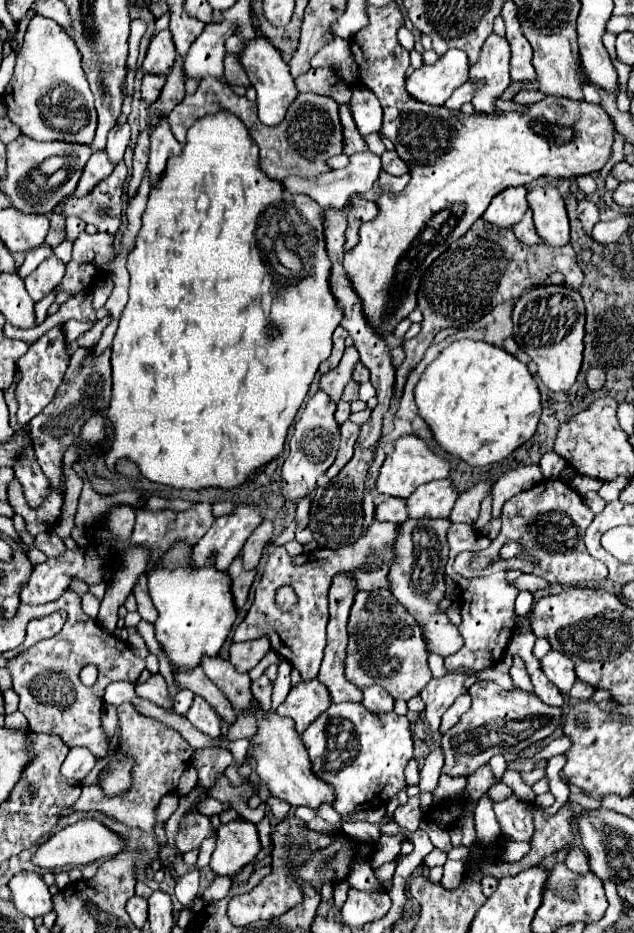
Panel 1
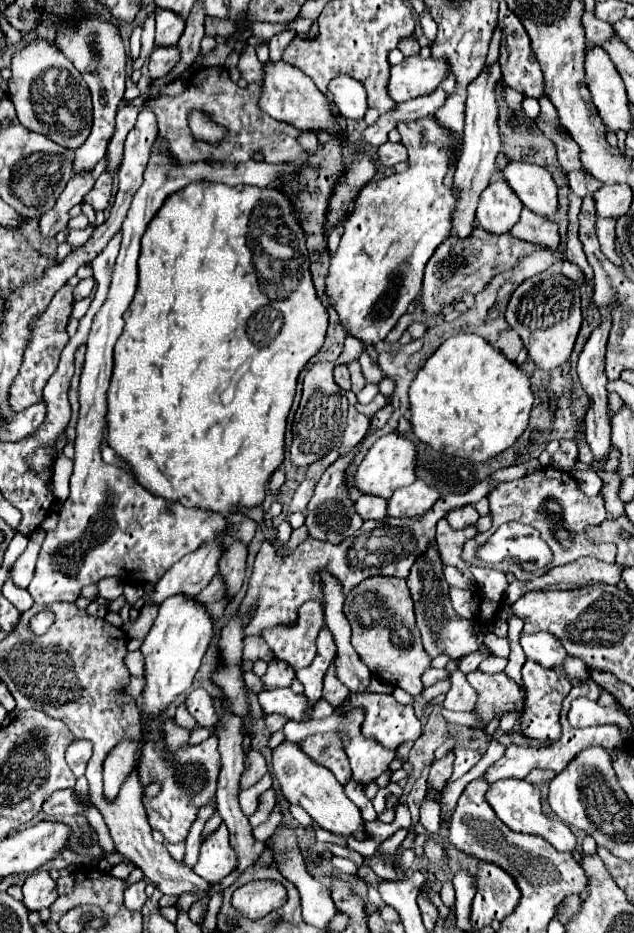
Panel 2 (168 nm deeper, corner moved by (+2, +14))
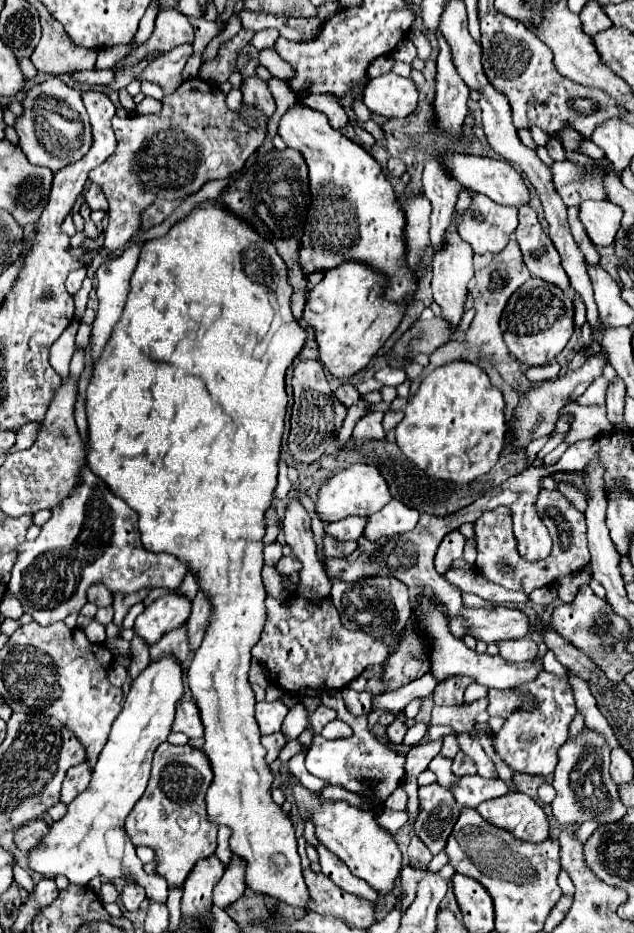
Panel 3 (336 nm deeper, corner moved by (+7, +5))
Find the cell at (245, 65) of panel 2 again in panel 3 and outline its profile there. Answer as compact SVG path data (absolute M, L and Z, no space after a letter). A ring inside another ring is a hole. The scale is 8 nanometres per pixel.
M249 77L249 79L243 81L241 91L243 91L243 101L245 101L245 103L257 105L267 117L273 115L273 111L275 111L275 101L273 101L273 95L269 93L265 81L261 81L261 79L257 79L257 77Z

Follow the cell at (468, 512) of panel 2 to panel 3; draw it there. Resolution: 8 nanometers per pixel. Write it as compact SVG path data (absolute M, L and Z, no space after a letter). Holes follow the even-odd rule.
M455 529L447 533L435 555L435 569L443 575L451 567L451 563L463 555L463 547L465 547L465 537L461 535L461 531Z

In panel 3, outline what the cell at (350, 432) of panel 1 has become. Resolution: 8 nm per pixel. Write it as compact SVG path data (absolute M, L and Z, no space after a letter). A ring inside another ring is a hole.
M379 411L361 417L355 423L353 437L355 439L383 439L385 437L385 431L381 427L381 419L383 419L383 413L379 413Z

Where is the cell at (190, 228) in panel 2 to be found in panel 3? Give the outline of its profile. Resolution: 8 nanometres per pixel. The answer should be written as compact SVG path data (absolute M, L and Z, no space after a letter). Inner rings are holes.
M205 201L197 207L193 207L189 211L189 215L185 215L181 221L177 221L161 239L145 241L137 269L131 279L131 291L127 297L125 311L123 311L119 323L115 325L115 331L111 333L111 339L109 339L103 355L99 357L99 365L95 365L91 383L87 387L85 409L87 409L89 445L91 445L87 463L89 463L91 471L95 475L99 475L111 487L111 491L115 491L115 495L125 499L129 503L129 507L139 513L139 529L141 529L143 545L153 553L165 551L165 553L177 555L181 561L187 561L189 571L199 575L201 589L207 591L211 597L211 603L213 603L211 625L209 625L209 631L207 631L201 647L197 649L193 663L187 671L189 689L191 689L193 697L197 699L197 707L201 711L201 721L205 725L203 751L207 753L207 757L211 761L213 775L215 775L213 783L207 791L207 815L217 825L229 825L233 829L233 835L229 841L231 853L239 853L247 861L245 883L255 893L267 893L279 901L285 901L291 907L305 909L307 901L309 901L309 889L307 889L307 885L303 881L303 873L301 873L295 831L293 831L291 819L271 799L269 787L273 783L273 775L271 775L269 765L265 763L265 747L259 741L261 733L259 733L259 727L255 721L255 695L247 681L247 673L249 673L249 661L251 661L251 647L259 641L259 635L261 635L261 629L263 629L263 623L267 617L265 615L265 597L267 595L265 595L265 587L261 581L261 567L263 567L263 541L261 539L265 535L263 515L265 515L265 509L271 505L273 493L277 487L277 471L279 471L277 463L281 457L283 419L285 419L285 411L287 411L285 373L287 373L289 365L293 363L293 359L301 353L305 339L307 339L307 329L303 329L291 313L293 287L289 285L287 265L283 265L283 263L275 265L275 293L257 289L259 285L251 283L249 277L245 275L243 251L251 243L265 245L267 238L261 237L253 229L251 223L247 223L245 219L239 219L227 207L221 207L221 203L217 203L217 201Z

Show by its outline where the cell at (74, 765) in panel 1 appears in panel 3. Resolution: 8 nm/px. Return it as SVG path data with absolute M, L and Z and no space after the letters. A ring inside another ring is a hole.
M87 763L69 767L63 781L63 789L61 789L61 801L71 803L81 791L85 791L85 787L89 785L89 779L91 779L91 769L87 767Z

